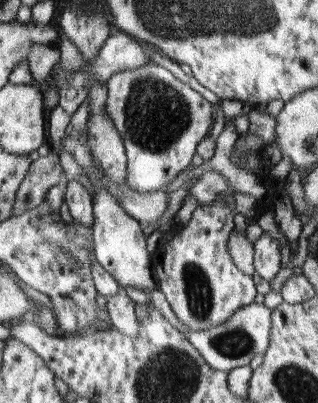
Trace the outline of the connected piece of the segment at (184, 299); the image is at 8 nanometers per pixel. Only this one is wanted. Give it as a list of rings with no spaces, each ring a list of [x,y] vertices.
[[[215,201],[211,204],[198,206],[192,212],[188,224],[181,225],[160,241],[158,249],[151,258],[154,269],[157,271],[156,280],[159,291],[166,295],[172,310],[178,320],[190,330],[209,330],[223,324],[243,306],[254,303],[257,295],[253,276],[243,274],[235,265],[228,251],[228,238],[234,227],[234,216],[237,214],[234,201]]]

